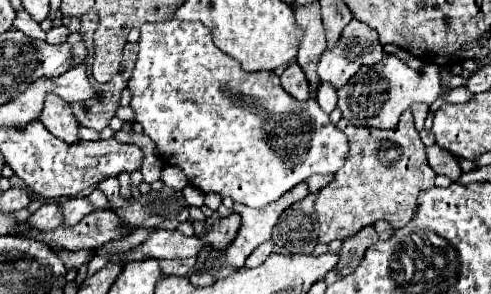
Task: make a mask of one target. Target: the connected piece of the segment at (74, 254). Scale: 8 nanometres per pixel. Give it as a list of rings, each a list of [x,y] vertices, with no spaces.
[[[59,251],[61,255],[61,261],[65,263],[67,270],[79,270],[81,265],[89,263],[91,257],[93,257],[93,251]]]

